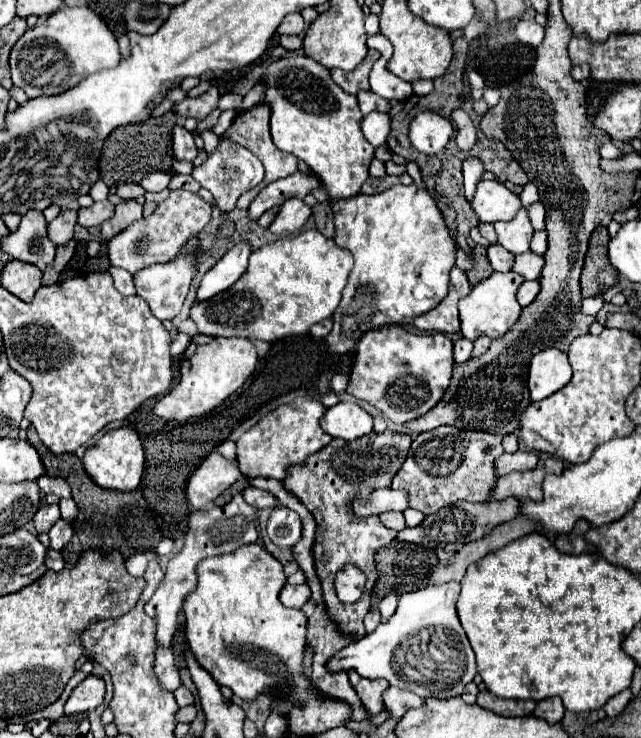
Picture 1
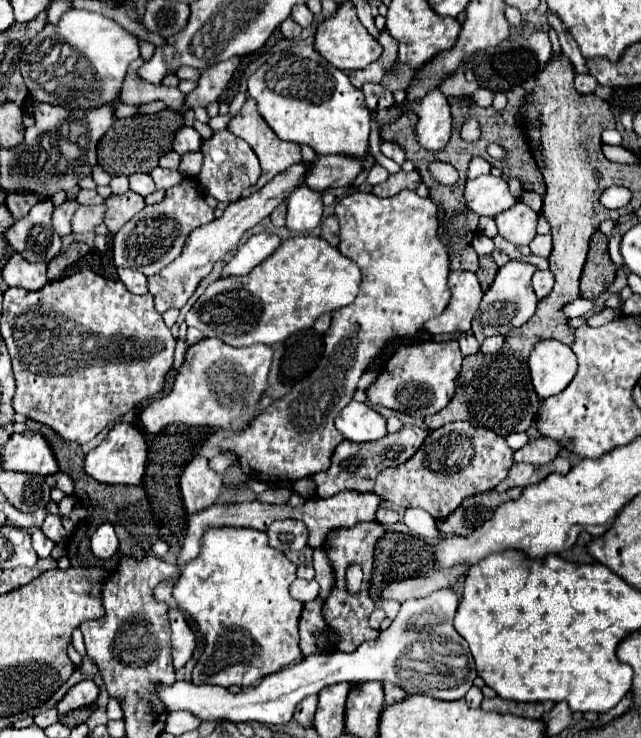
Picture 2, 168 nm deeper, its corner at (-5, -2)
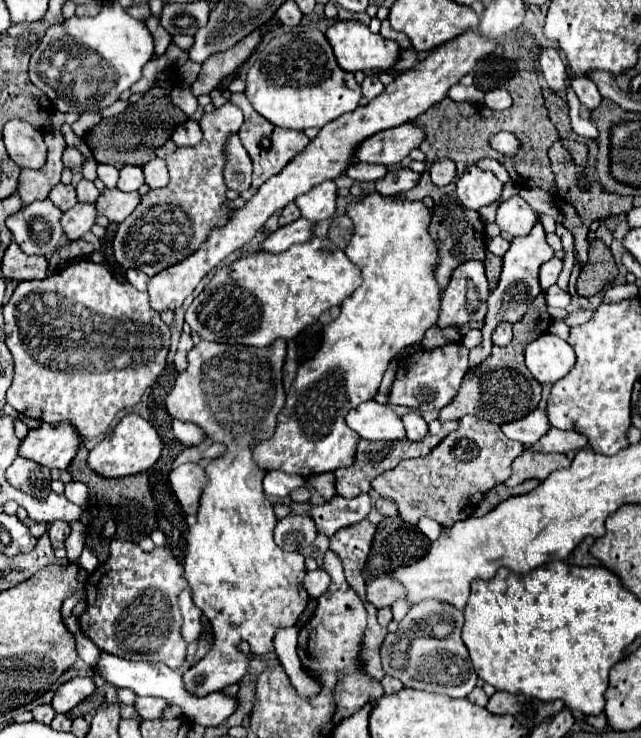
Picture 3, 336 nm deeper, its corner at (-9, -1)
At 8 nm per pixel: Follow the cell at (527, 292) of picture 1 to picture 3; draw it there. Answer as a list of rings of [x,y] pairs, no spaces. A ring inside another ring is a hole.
[[[553,257],[547,263],[541,265],[541,273],[539,273],[539,281],[541,281],[541,289],[549,289],[551,285],[557,283],[557,277],[561,273],[561,259]]]

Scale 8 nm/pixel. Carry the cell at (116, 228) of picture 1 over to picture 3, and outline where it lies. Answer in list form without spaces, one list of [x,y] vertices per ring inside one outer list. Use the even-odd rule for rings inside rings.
[[[105,189],[97,199],[97,213],[105,215],[111,223],[121,223],[139,205],[141,195],[137,191],[125,193],[121,189]]]

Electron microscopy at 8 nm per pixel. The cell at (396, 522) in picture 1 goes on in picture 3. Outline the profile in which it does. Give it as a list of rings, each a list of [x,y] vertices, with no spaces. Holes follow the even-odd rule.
[[[379,499],[379,501],[375,503],[375,507],[377,507],[377,511],[379,511],[381,515],[385,515],[385,517],[395,517],[395,515],[397,515],[397,507],[395,507],[395,503],[389,501],[389,499]]]

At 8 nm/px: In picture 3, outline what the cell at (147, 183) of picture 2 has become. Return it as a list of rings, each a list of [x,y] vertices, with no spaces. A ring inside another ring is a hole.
[[[127,165],[121,169],[121,177],[117,187],[121,191],[137,191],[141,185],[145,185],[145,177],[143,177],[143,169],[141,167],[133,167]]]

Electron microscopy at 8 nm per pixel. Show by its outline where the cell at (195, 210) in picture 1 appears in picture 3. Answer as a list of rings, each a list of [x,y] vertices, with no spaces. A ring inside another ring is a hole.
[[[225,103],[221,109],[215,109],[201,117],[203,141],[195,147],[179,147],[169,155],[167,169],[171,181],[163,189],[151,189],[143,195],[137,209],[119,225],[113,239],[113,253],[119,265],[125,269],[139,269],[149,277],[159,271],[183,261],[207,239],[209,231],[227,221],[227,209],[223,209],[225,183],[223,183],[223,147],[225,137],[237,133],[243,125],[243,113],[237,105]]]

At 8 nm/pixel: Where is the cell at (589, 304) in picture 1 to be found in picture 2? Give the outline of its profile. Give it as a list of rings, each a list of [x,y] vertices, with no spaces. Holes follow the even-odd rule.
[[[577,298],[577,300],[573,300],[573,302],[569,302],[569,304],[565,304],[565,306],[561,308],[561,312],[563,312],[567,318],[577,318],[577,316],[587,318],[591,310],[593,310],[593,304],[591,304],[589,300],[585,300],[585,298]]]

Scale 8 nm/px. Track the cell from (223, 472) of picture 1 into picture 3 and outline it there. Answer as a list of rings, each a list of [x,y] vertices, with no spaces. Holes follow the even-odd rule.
[[[185,463],[179,465],[177,469],[171,471],[169,475],[169,485],[175,491],[183,511],[187,515],[195,515],[197,513],[197,505],[199,505],[199,497],[207,485],[207,473],[201,465],[197,463]]]

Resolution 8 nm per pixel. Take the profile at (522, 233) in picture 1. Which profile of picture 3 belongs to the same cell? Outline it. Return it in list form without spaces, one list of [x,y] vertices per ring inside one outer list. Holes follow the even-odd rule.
[[[513,195],[511,199],[503,201],[497,209],[497,225],[501,227],[501,231],[511,233],[513,237],[523,237],[533,229],[535,223],[537,213],[519,195]]]

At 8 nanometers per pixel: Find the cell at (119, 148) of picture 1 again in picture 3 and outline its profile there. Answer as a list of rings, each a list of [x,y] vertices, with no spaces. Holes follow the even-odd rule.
[[[175,79],[163,83],[163,87],[151,89],[141,101],[129,105],[125,113],[103,119],[85,135],[85,143],[89,145],[99,163],[109,163],[119,169],[125,165],[145,165],[155,157],[155,149],[163,145],[163,141],[167,139],[167,135],[171,135],[177,123],[181,125],[187,121],[187,115],[177,109],[169,99],[171,85],[175,85]],[[115,159],[119,163],[115,163]]]

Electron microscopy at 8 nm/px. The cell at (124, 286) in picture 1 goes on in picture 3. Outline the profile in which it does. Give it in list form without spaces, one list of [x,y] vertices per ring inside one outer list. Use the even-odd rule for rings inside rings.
[[[129,269],[129,271],[127,271],[127,279],[129,279],[129,283],[131,283],[135,289],[147,291],[147,281],[149,281],[149,277],[147,277],[145,273],[141,273],[141,271],[137,271],[137,269]]]

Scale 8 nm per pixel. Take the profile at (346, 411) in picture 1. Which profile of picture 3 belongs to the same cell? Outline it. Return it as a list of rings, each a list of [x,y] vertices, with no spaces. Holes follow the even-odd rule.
[[[365,401],[345,415],[347,425],[363,439],[369,441],[395,441],[405,437],[401,419],[389,405]]]

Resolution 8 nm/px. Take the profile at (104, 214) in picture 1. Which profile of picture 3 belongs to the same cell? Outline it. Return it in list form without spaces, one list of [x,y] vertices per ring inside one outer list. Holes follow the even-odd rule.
[[[77,203],[73,209],[63,213],[61,227],[65,235],[73,241],[73,239],[79,239],[95,225],[95,217],[97,217],[97,209],[93,203]]]

